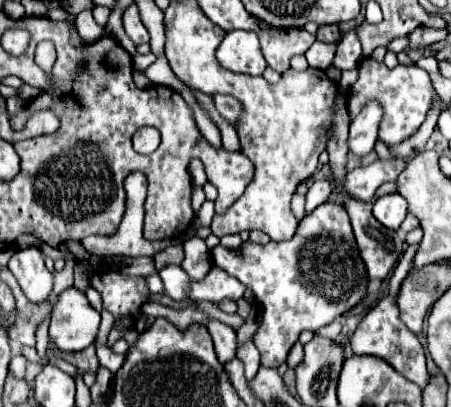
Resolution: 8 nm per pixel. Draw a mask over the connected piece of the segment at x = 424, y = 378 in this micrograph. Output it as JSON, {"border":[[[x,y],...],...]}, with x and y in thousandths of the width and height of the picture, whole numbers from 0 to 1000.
{"border":[[[909,602],[889,627],[871,673],[865,683],[865,722],[856,732],[847,732],[807,781],[803,791],[794,796],[789,816],[780,821],[776,830],[776,850],[780,850],[780,865],[785,870],[825,870],[825,875],[838,875],[847,885],[856,885],[865,899],[874,899],[896,929],[905,929],[909,939],[927,943],[931,953],[945,948],[949,939],[949,914],[945,914],[945,880],[940,880],[940,860],[936,860],[936,845],[927,840],[922,821],[914,821],[900,796],[882,781],[882,752],[878,752],[878,727],[887,700],[896,683],[911,663],[918,629],[925,619],[927,602]]]}

